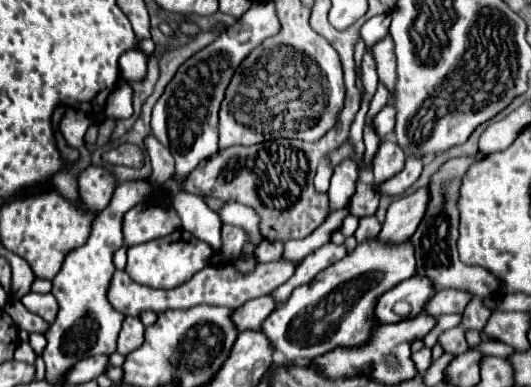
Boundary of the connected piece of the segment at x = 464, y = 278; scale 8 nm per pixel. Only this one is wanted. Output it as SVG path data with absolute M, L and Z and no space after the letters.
M474 156L450 158L440 166L440 170L430 178L430 204L426 208L426 216L422 218L416 234L412 236L412 244L416 250L416 274L434 280L434 290L440 288L458 288L470 292L474 296L490 296L498 290L498 280L484 268L466 266L458 260L458 232L460 232L460 216L458 216L458 192L462 186L462 176L466 176L468 168L476 162Z

